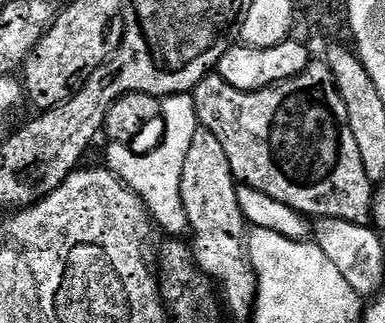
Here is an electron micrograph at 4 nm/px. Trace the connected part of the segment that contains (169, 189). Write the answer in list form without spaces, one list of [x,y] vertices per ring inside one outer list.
[[[191,95],[166,96],[162,100],[162,125],[164,124],[164,141],[153,152],[145,156],[132,156],[132,148],[126,144],[109,143],[108,153],[103,163],[109,172],[119,176],[148,207],[148,215],[157,225],[160,224],[169,233],[169,237],[176,238],[180,231],[189,227],[187,215],[184,212],[183,200],[180,197],[180,183],[182,182],[183,163],[188,156],[189,147],[198,127],[196,107]]]

